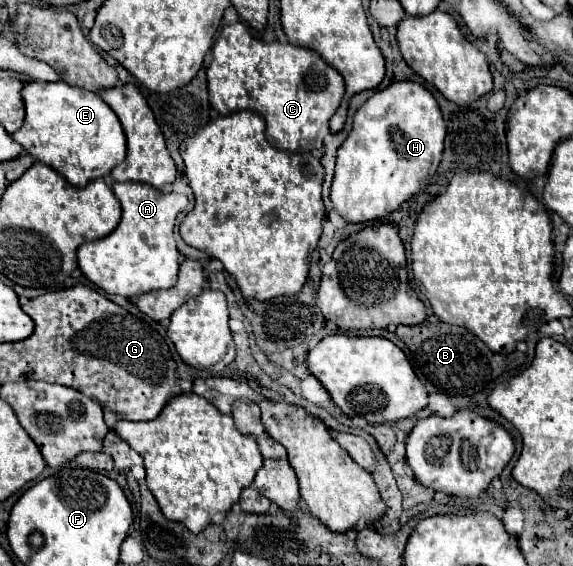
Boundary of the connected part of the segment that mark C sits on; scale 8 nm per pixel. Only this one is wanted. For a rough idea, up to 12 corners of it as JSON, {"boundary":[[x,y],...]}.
{"boundary":[[214,41],[220,115],[252,109],[282,151],[322,149],[344,79],[316,51]]}

